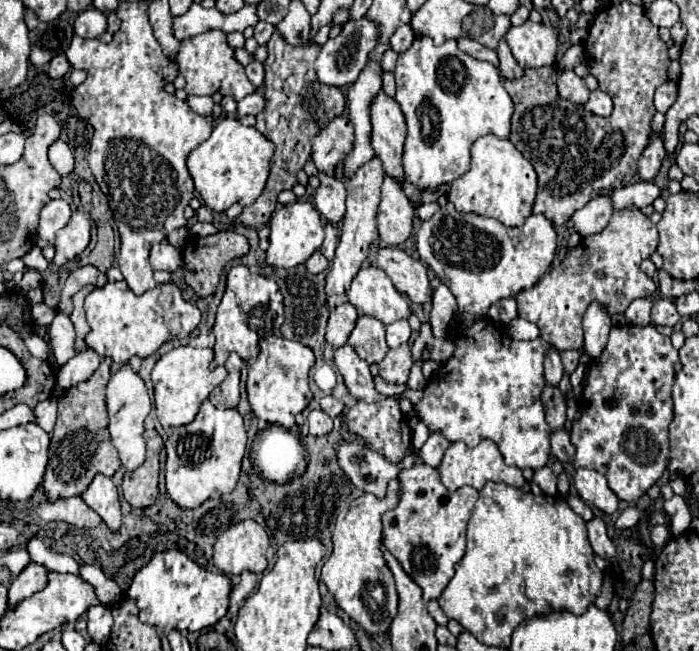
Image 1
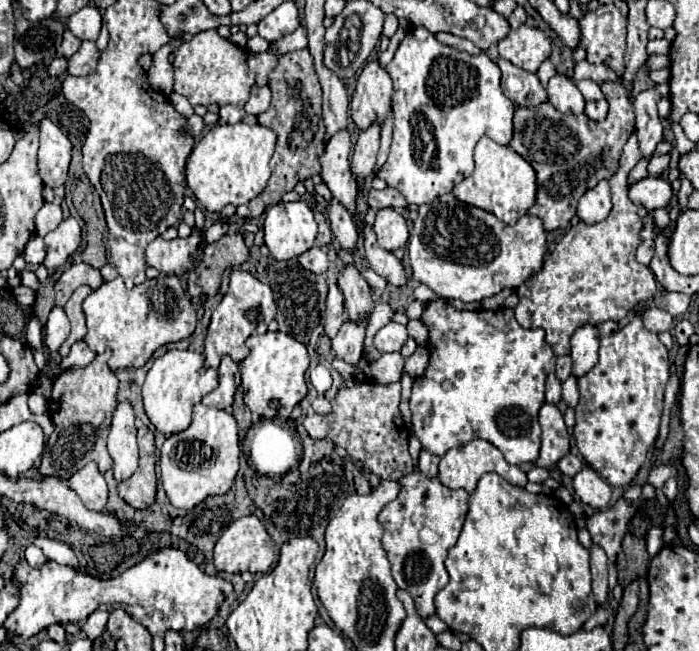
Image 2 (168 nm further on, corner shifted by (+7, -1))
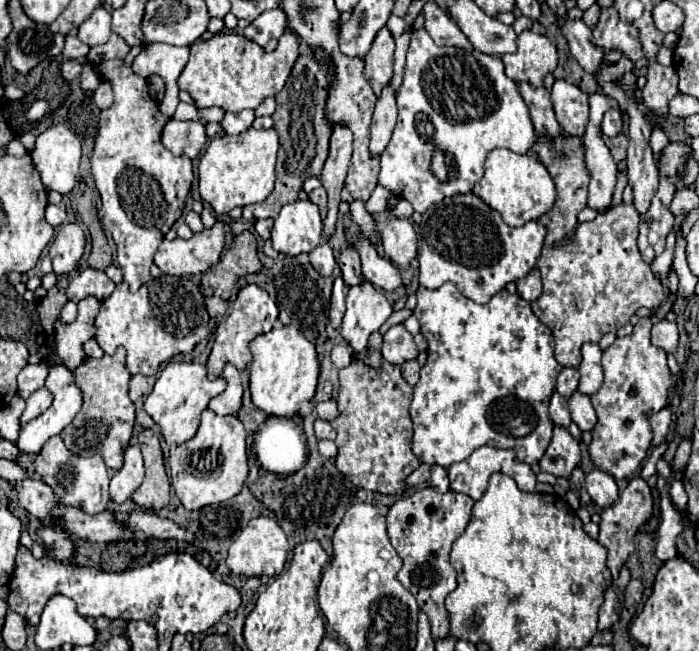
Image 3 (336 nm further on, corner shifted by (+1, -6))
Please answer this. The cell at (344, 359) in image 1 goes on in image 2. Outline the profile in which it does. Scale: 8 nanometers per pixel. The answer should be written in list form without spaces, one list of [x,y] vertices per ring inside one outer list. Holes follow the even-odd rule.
[[[345,322],[339,330],[339,334],[331,340],[333,354],[341,360],[345,360],[351,366],[357,366],[363,354],[363,338],[365,338],[365,324],[353,324]]]

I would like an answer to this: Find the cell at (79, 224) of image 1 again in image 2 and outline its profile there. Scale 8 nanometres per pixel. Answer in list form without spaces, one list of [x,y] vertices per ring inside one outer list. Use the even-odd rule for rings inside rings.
[[[71,216],[71,218],[63,220],[61,226],[57,226],[57,230],[53,230],[45,236],[47,256],[45,256],[43,266],[57,268],[57,266],[65,264],[67,258],[79,248],[79,244],[81,244],[81,228],[79,228],[79,222]]]

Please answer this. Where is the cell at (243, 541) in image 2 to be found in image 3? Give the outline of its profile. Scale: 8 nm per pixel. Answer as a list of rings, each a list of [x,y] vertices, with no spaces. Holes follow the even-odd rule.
[[[257,517],[233,541],[233,545],[229,549],[229,557],[227,557],[227,567],[231,569],[231,573],[237,573],[237,575],[273,577],[273,575],[279,575],[283,571],[285,561],[287,561],[287,551],[289,551],[287,535],[279,527],[279,523],[271,517]]]

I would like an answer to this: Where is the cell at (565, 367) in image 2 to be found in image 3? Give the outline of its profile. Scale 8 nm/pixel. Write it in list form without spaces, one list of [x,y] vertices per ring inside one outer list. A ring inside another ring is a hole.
[[[565,367],[557,377],[557,393],[565,399],[569,399],[579,385],[579,371],[573,367]]]

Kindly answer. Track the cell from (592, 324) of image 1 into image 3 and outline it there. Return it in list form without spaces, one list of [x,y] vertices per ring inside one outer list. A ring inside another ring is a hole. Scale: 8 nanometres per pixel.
[[[585,343],[581,347],[581,381],[579,381],[579,393],[583,395],[595,395],[603,385],[603,371],[601,371],[601,349],[595,343]]]

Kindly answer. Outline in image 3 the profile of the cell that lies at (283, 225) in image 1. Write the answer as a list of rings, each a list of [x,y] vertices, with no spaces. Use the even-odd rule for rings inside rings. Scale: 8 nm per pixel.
[[[297,199],[295,203],[285,205],[275,219],[271,229],[273,249],[285,255],[309,253],[321,243],[321,229],[319,207],[309,199]]]

